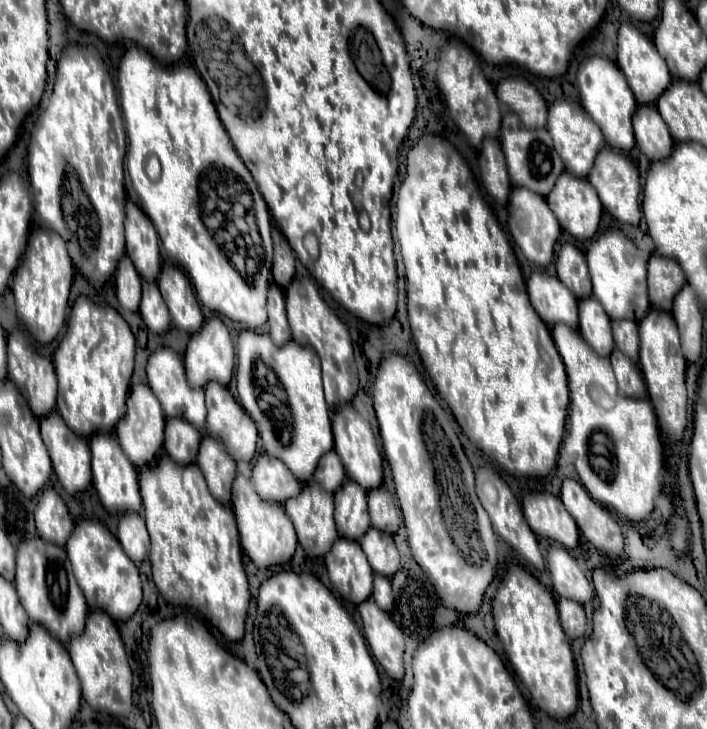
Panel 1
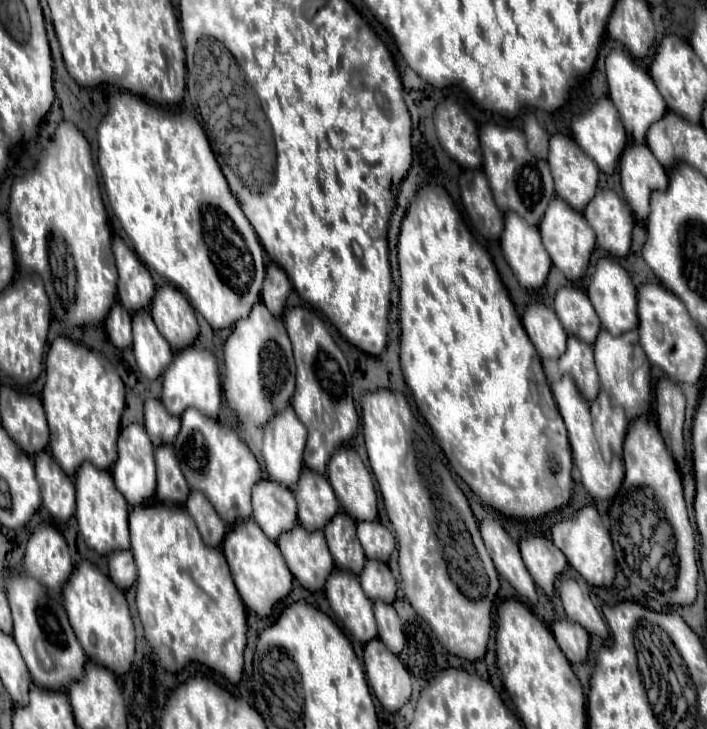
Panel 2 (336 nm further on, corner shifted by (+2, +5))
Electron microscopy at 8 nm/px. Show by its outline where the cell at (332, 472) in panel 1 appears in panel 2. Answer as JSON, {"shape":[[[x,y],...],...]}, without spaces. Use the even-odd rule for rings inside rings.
{"shape":[[[307,467],[301,471],[295,499],[299,523],[307,531],[323,529],[323,525],[339,511],[339,501],[327,477],[321,473],[311,473]]]}

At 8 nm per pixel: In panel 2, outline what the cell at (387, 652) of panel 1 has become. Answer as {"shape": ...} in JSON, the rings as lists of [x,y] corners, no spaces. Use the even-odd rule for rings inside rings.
{"shape":[[[367,641],[363,651],[365,673],[375,697],[387,711],[399,711],[411,697],[411,677],[403,661],[383,641]]]}

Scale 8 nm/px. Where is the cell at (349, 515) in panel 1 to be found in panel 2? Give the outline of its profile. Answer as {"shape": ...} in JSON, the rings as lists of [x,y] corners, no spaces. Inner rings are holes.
{"shape":[[[339,511],[323,527],[323,533],[327,537],[335,567],[359,573],[365,563],[365,553],[363,547],[359,545],[359,539],[355,537],[355,525],[357,521],[353,517],[347,517],[347,513]]]}

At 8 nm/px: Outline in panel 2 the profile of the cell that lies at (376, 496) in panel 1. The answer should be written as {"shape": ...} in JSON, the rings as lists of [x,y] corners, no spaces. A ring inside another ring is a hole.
{"shape":[[[359,521],[357,537],[365,555],[379,561],[387,561],[395,549],[395,537],[381,521]]]}

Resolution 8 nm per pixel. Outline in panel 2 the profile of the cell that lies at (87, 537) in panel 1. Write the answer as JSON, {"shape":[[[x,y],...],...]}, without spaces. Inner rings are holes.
{"shape":[[[81,561],[71,573],[71,581],[63,585],[63,603],[85,653],[115,675],[127,673],[135,655],[135,625],[125,591],[119,589],[109,575],[101,573],[97,565],[91,561]]]}

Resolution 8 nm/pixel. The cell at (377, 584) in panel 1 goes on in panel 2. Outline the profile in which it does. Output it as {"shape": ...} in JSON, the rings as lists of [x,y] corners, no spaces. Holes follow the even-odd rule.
{"shape":[[[375,601],[373,607],[375,607],[375,621],[377,621],[379,639],[387,645],[389,651],[399,655],[403,645],[405,645],[405,635],[403,635],[401,621],[399,621],[395,607],[383,605],[383,601]]]}

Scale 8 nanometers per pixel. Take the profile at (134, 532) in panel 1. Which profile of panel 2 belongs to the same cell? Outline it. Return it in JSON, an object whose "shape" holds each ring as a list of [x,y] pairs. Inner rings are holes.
{"shape":[[[131,549],[109,555],[109,577],[121,589],[129,589],[135,583],[135,557],[131,557]]]}

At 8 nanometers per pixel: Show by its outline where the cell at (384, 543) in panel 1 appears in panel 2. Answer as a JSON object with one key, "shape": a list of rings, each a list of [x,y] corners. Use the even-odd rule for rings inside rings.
{"shape":[[[367,559],[367,565],[363,565],[363,573],[359,573],[359,579],[365,595],[371,601],[381,599],[385,603],[393,603],[397,587],[395,587],[395,577],[389,571],[387,563]]]}

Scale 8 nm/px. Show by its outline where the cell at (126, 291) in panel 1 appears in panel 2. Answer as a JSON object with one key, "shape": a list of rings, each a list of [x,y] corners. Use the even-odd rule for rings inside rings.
{"shape":[[[119,301],[111,307],[111,313],[105,319],[105,329],[115,347],[125,349],[131,345],[131,313],[119,305]]]}

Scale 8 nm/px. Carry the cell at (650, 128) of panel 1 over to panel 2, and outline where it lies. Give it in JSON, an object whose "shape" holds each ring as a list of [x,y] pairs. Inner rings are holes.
{"shape":[[[633,143],[623,151],[621,163],[621,187],[625,193],[625,201],[635,213],[637,219],[647,217],[649,213],[649,197],[655,189],[667,189],[667,173],[647,145]]]}

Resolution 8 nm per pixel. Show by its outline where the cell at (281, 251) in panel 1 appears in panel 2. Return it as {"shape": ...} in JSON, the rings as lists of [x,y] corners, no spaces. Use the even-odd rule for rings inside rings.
{"shape":[[[269,261],[267,265],[267,277],[263,283],[263,291],[261,291],[261,299],[267,305],[267,309],[273,315],[281,315],[287,295],[291,293],[291,281],[287,277],[287,273],[273,261]]]}

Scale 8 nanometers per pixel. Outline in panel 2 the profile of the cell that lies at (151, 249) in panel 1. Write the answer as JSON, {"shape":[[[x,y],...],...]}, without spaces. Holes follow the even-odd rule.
{"shape":[[[113,239],[113,253],[119,269],[119,301],[131,313],[147,309],[155,295],[155,283],[149,269],[139,261],[137,253],[121,239]]]}

